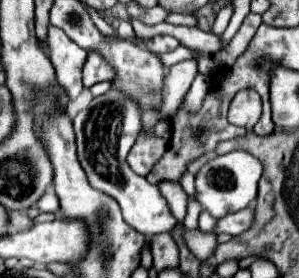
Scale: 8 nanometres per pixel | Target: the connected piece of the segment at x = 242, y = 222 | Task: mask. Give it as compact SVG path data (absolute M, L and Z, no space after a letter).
M247 206L243 210L237 210L233 214L223 216L221 220L217 220L217 232L215 234L225 232L231 236L239 236L245 230L249 230L249 226L253 226L253 220L255 220L255 208Z

